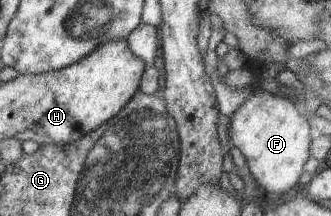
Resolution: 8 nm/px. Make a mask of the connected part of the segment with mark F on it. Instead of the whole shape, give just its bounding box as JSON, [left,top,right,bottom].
[230,87,315,195]

